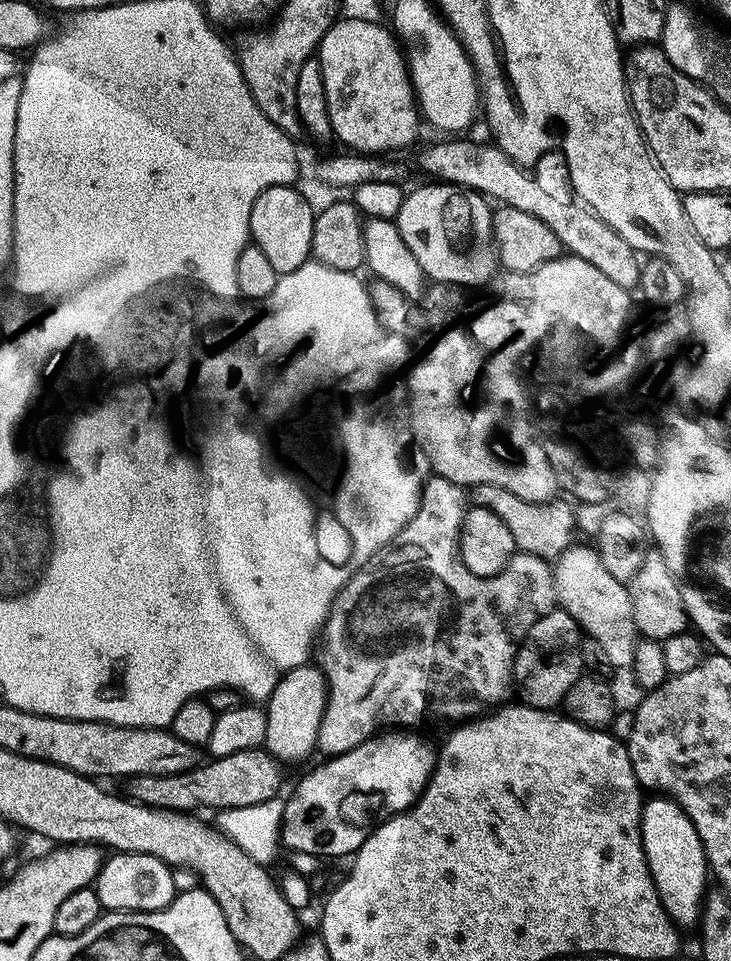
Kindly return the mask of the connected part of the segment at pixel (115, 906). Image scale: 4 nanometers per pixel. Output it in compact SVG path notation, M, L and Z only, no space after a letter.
M116 852L100 865L94 887L100 899L101 909L110 912L158 912L163 913L176 899L173 869L150 854Z

